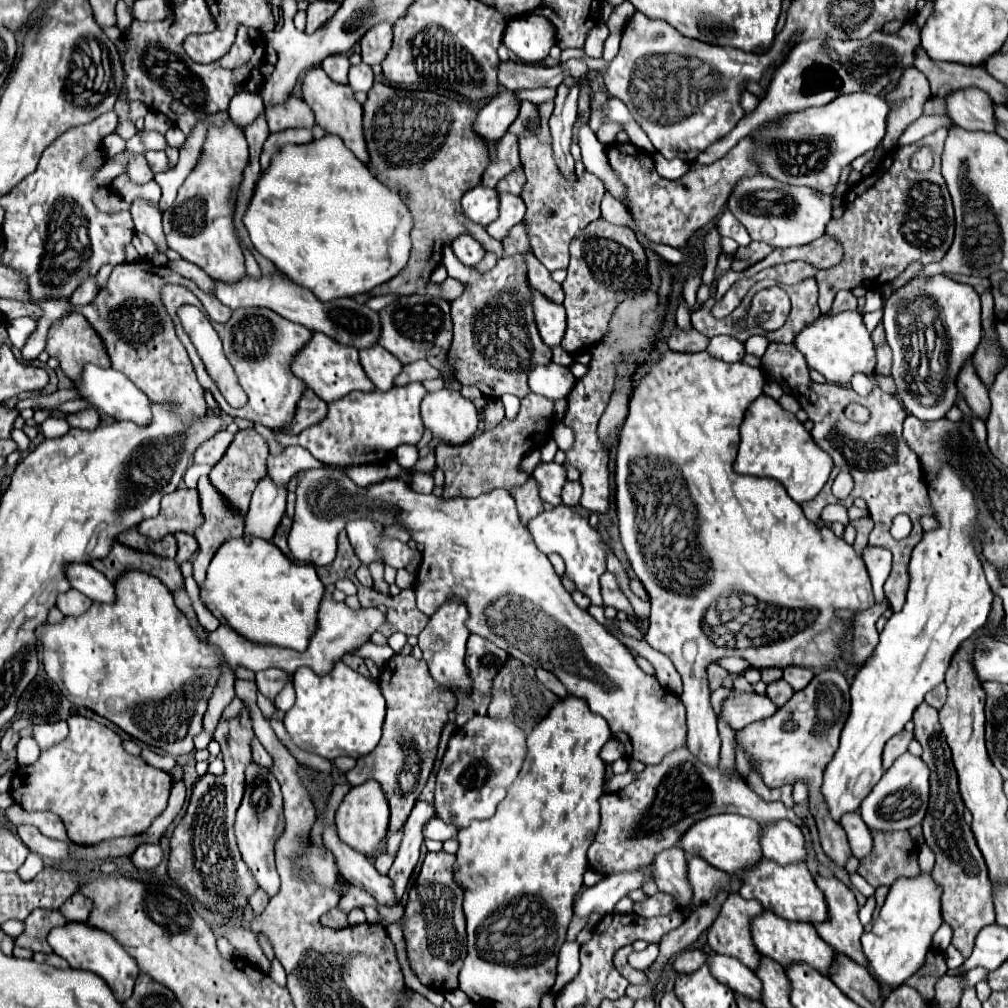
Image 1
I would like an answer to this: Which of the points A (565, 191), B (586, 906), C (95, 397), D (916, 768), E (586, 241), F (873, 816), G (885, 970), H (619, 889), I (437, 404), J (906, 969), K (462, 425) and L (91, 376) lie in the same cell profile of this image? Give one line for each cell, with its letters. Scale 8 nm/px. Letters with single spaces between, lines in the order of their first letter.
A
B H
C L
D F
E
G J
I K

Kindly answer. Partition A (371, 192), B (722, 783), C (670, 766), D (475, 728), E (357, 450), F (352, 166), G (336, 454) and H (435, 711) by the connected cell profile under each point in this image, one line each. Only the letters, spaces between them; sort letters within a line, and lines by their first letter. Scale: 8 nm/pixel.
A F
B C
D
E G
H

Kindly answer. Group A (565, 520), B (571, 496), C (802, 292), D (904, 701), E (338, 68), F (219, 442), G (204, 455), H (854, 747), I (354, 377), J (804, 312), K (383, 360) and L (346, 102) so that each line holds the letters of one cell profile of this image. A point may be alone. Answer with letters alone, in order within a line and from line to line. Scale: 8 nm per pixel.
A
B
C J
D H
E
F G
I
K
L

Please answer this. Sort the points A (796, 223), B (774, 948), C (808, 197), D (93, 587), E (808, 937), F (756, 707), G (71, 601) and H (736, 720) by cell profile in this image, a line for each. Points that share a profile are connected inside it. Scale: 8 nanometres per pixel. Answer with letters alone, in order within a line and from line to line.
A C
B E
D
F H
G

